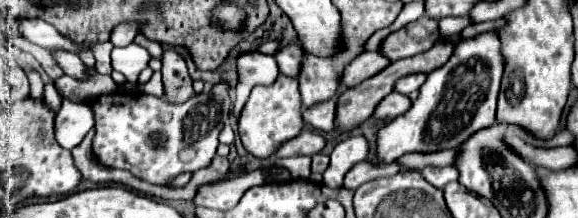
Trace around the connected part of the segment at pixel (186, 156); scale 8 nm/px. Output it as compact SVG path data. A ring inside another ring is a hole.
M219 83L215 89L211 89L209 95L193 95L185 103L169 103L165 99L145 95L145 93L109 93L101 95L95 101L91 101L91 109L95 113L95 137L93 137L93 153L105 167L113 169L125 169L131 171L137 179L143 179L153 185L165 185L187 171L197 171L201 167L207 167L215 155L215 149L219 145L217 135L227 123L229 111L233 103L229 99L229 87L225 83Z

